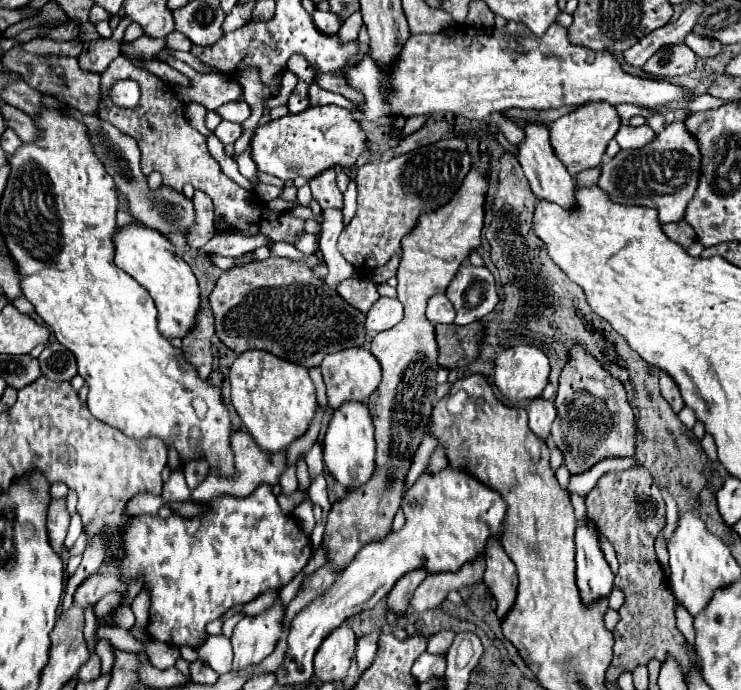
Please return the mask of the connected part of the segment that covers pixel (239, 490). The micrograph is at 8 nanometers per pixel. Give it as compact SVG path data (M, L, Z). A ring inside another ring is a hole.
M236 430L232 432L232 448L236 452L236 472L234 476L226 478L220 476L216 470L210 470L206 480L192 492L192 500L194 502L204 502L204 500L212 500L220 494L232 494L232 496L248 496L258 484L278 484L282 472L288 468L288 458L286 458L286 450L280 452L262 452L260 446L252 440L252 436L244 430Z

